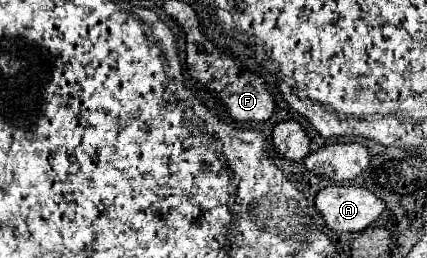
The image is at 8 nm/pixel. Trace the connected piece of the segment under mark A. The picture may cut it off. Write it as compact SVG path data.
M326 186L314 200L326 226L334 232L360 232L384 210L384 202L366 188Z

